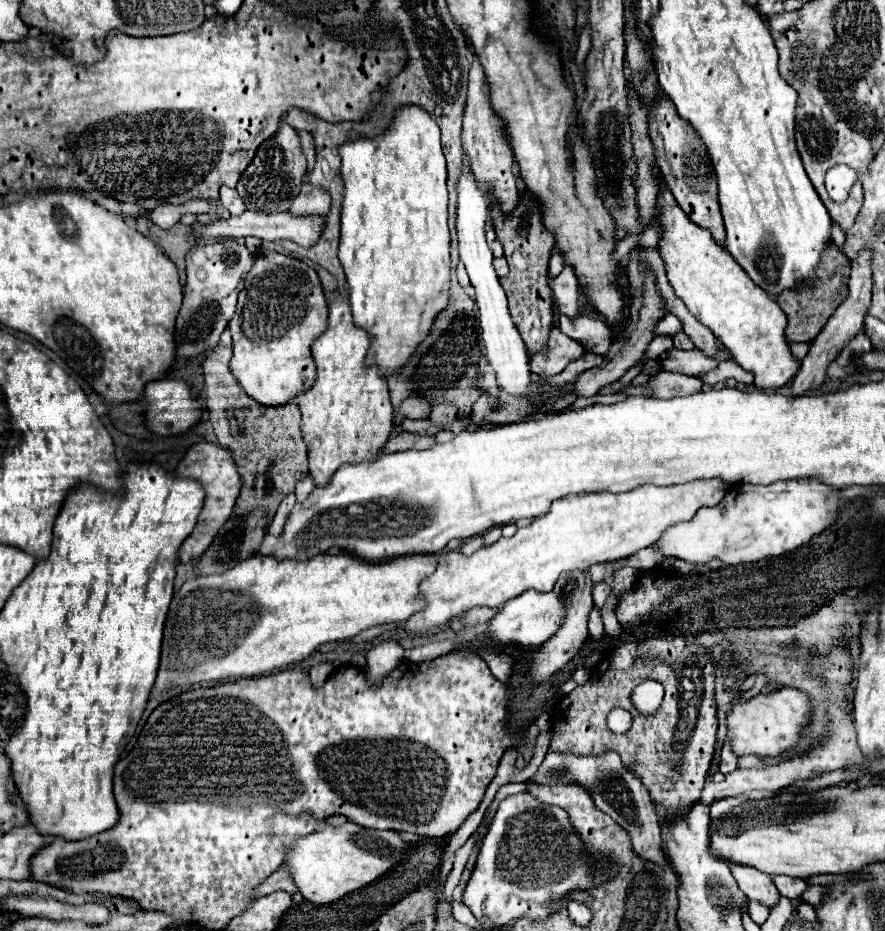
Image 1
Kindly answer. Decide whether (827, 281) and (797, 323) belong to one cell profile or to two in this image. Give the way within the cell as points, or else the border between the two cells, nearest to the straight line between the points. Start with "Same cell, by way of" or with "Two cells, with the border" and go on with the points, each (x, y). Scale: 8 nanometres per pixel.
Same cell, by way of (821, 305)

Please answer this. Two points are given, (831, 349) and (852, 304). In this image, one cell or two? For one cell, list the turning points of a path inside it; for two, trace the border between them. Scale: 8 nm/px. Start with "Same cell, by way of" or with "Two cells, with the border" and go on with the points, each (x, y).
Same cell, by way of (834, 341)

